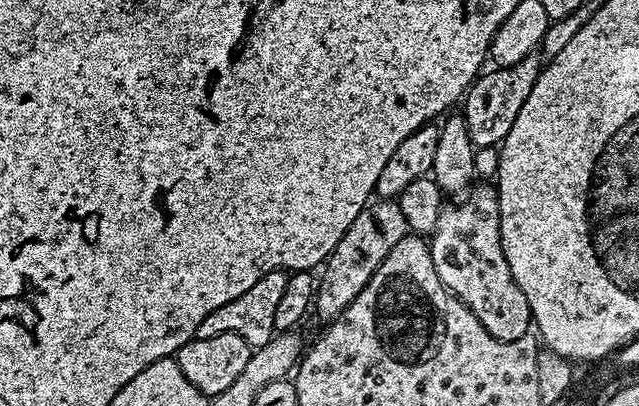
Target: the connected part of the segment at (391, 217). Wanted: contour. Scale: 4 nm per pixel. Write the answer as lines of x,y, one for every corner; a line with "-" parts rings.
379,198
368,203
367,207
361,210
361,214
353,218
349,230
341,234
341,242
337,242
337,246
327,255
322,265
313,301
314,315
319,315
323,322
337,319
349,306
349,302
353,302
353,298
357,298
357,294
365,290
377,266
385,262
385,254
389,254
389,250
393,250
393,246
397,246
397,242
401,242
401,238
408,235
405,214
401,214
399,205
394,199

